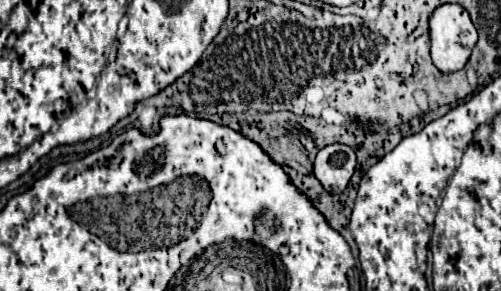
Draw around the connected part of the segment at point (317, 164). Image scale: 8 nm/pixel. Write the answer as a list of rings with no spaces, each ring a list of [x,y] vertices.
[[[330,144],[322,148],[314,160],[314,176],[330,194],[340,194],[348,186],[356,168],[354,148]]]

